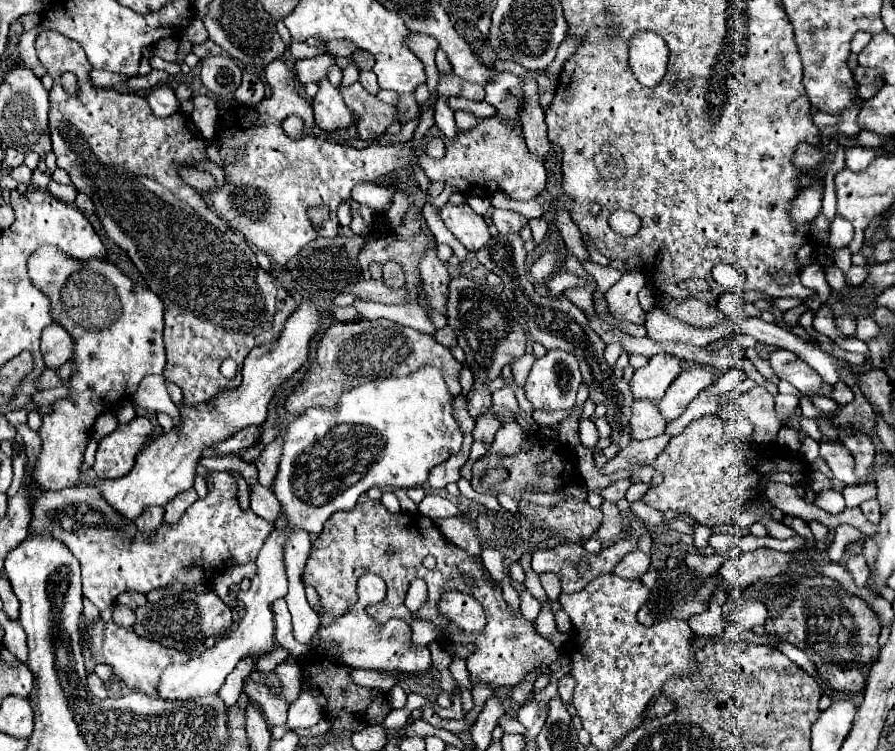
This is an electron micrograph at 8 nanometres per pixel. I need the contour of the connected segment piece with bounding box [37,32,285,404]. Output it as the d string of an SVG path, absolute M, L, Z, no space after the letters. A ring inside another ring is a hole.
M43 32L37 38L37 56L55 82L49 92L49 126L57 166L69 174L77 192L91 196L107 236L129 256L129 260L145 278L147 286L159 294L165 304L165 378L183 390L187 404L207 402L219 390L235 388L241 384L241 374L237 374L233 380L221 376L221 362L231 358L241 370L245 356L255 346L277 340L281 326L285 326L285 318L283 322L275 322L279 290L277 279L257 264L247 240L241 234L231 232L231 228L209 208L205 198L187 186L179 176L179 168L191 168L197 162L207 160L207 140L189 120L189 116L185 124L183 112L159 118L153 114L143 96L93 86L89 80L91 66L85 58L85 52L77 42L63 38L59 32ZM65 72L73 72L79 78L81 94L75 98L61 88L61 74Z

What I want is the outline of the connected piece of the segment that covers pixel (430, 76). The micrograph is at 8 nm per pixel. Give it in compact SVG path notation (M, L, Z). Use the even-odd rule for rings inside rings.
M409 34L407 36L407 44L411 46L411 50L421 58L421 62L425 64L425 72L427 72L427 84L439 82L439 70L435 66L435 52L439 48L439 42L433 36L425 36L425 34Z

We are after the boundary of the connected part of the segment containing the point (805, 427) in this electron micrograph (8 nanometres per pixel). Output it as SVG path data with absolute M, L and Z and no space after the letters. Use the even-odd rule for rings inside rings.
M801 418L801 428L799 428L805 436L811 436L811 438L815 438L815 440L831 440L831 438L825 438L821 432L819 432L819 428L817 428L817 420L809 420L809 418Z

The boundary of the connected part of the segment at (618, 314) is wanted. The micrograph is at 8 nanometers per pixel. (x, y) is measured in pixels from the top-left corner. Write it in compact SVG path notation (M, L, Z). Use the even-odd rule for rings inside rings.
M627 272L621 280L605 292L611 314L619 322L645 324L645 312L637 302L637 292L645 286L645 276L641 272Z

